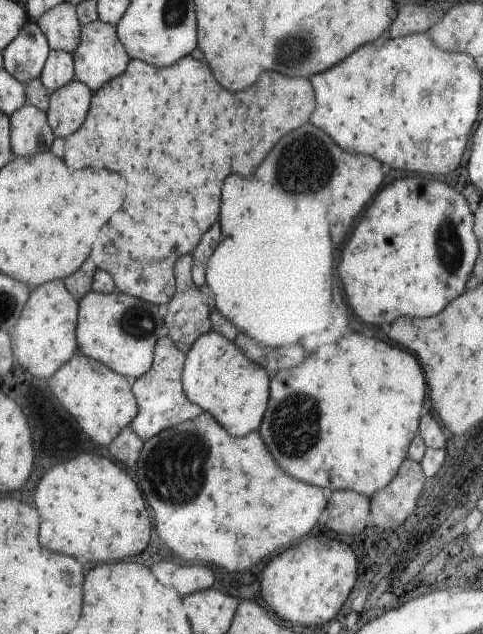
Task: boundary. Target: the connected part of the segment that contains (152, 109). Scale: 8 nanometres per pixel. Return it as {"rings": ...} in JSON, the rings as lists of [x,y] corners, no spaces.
{"rings":[[[193,57],[187,59],[179,59],[179,63],[175,63],[173,67],[167,69],[155,69],[139,58],[131,60],[129,67],[123,75],[115,77],[111,83],[107,83],[107,87],[100,87],[95,91],[95,107],[91,108],[91,115],[87,115],[87,123],[83,123],[81,129],[93,129],[99,135],[97,145],[101,147],[103,153],[103,161],[107,161],[107,165],[101,165],[107,171],[115,171],[119,175],[127,175],[127,183],[131,183],[131,191],[127,191],[127,211],[123,211],[123,215],[115,215],[115,219],[111,219],[111,223],[107,223],[107,227],[103,229],[103,239],[99,239],[99,253],[103,253],[101,257],[105,257],[105,271],[113,275],[115,285],[119,292],[123,292],[136,298],[146,300],[149,303],[155,303],[156,306],[165,306],[174,297],[177,291],[177,279],[173,271],[175,261],[185,255],[191,253],[201,235],[217,221],[219,217],[219,195],[221,195],[221,187],[223,187],[223,179],[231,173],[239,173],[239,175],[253,175],[257,165],[267,157],[267,153],[273,149],[273,145],[287,133],[291,133],[293,129],[301,127],[303,123],[309,122],[309,117],[317,107],[316,93],[309,83],[309,79],[289,79],[283,77],[275,71],[265,71],[259,77],[259,83],[255,83],[255,87],[249,87],[247,91],[241,93],[231,93],[227,89],[223,89],[215,77],[211,75],[211,69],[207,67],[207,63],[201,63]]]}

